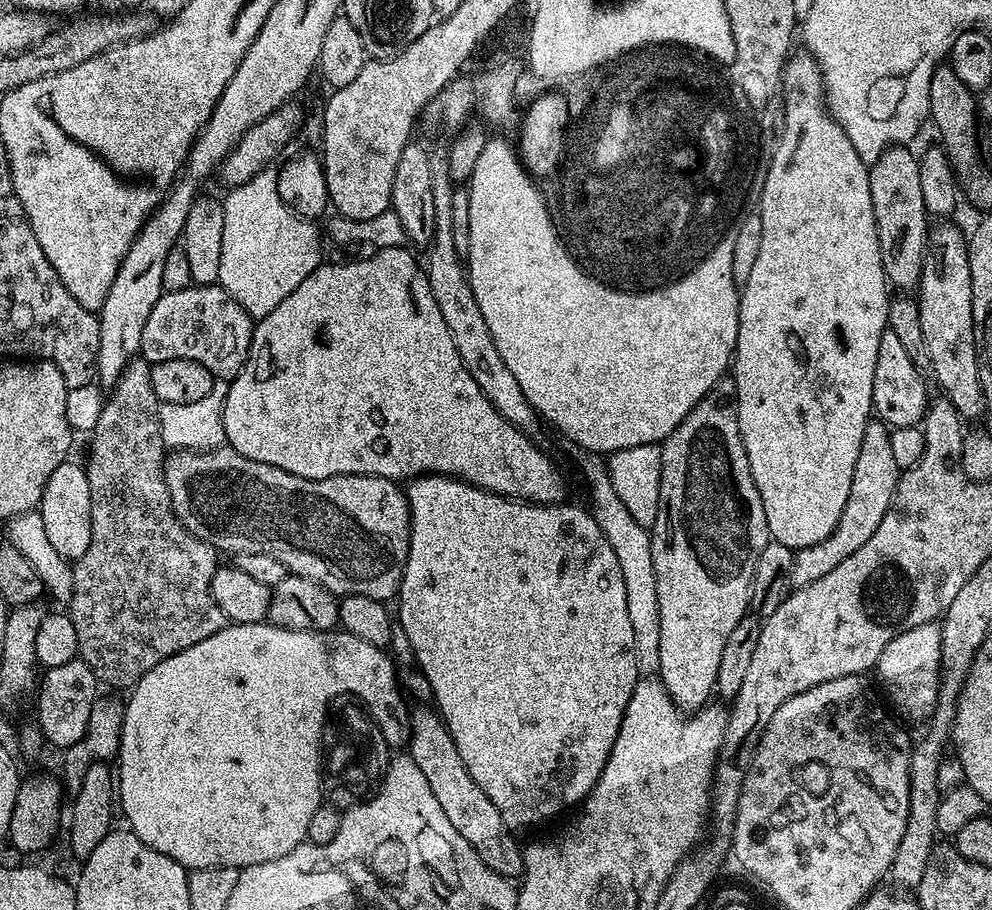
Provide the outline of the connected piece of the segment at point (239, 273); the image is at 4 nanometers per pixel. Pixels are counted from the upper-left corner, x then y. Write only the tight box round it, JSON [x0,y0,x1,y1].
[218,171,322,318]

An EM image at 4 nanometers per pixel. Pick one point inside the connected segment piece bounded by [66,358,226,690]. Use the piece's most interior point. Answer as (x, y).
(142, 592)

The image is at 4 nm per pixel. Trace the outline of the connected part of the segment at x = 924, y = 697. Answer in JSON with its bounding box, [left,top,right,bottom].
[874,622,942,725]

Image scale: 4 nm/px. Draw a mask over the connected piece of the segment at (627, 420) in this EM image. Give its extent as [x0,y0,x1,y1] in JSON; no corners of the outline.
[466,139,741,454]

